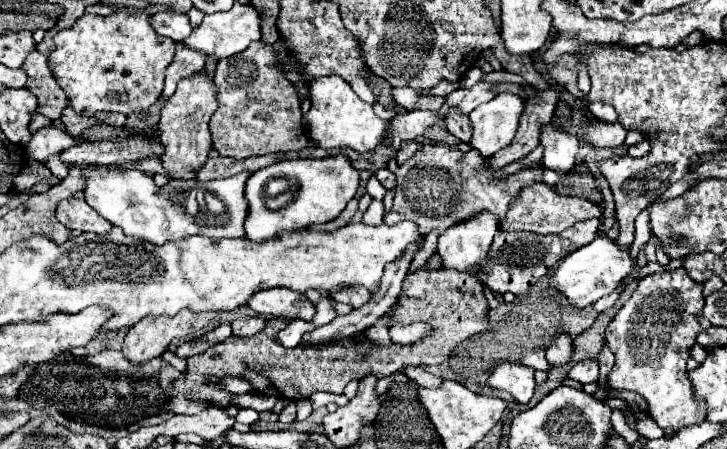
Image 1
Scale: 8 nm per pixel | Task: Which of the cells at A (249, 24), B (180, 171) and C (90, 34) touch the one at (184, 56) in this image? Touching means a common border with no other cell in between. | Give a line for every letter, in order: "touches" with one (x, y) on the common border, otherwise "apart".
A: touches (194, 49)
B: touches (180, 81)
C: touches (166, 67)

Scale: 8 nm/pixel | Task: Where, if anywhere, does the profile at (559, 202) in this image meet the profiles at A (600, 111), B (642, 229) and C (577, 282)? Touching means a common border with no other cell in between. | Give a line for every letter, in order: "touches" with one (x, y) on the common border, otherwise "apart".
A: apart
B: apart
C: apart

